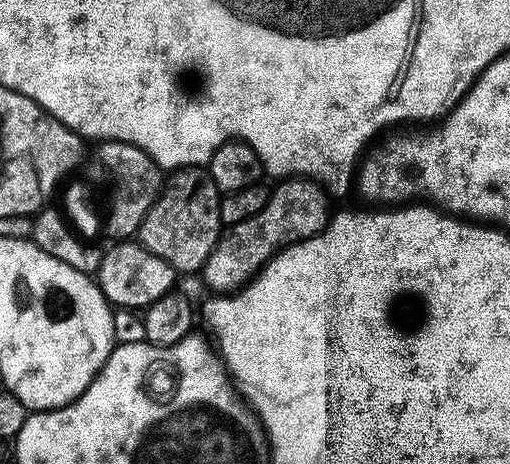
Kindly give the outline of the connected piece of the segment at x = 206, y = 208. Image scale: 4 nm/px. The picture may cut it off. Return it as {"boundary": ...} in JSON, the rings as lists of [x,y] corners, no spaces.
{"boundary":[[[194,166],[170,171],[164,177],[161,191],[157,193],[157,201],[150,206],[143,218],[139,233],[140,244],[147,250],[151,250],[151,254],[163,258],[163,262],[167,262],[173,267],[174,273],[200,273],[223,231],[221,222],[222,195],[223,193],[217,189],[215,182],[209,177],[209,173],[204,167]]]}

